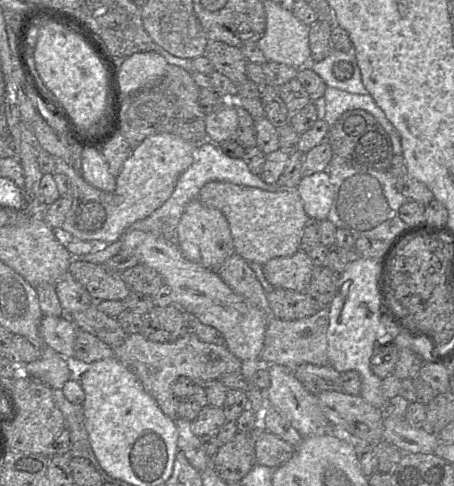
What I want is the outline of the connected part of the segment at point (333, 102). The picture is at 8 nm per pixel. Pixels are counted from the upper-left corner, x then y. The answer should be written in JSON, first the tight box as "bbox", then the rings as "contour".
{"bbox":[323,86,402,155],"contour":[[[327,86],[324,98],[325,113],[323,119],[330,127],[343,113],[349,110],[364,110],[373,115],[387,132],[394,154],[402,155],[402,145],[399,133],[371,95],[352,94]]]}

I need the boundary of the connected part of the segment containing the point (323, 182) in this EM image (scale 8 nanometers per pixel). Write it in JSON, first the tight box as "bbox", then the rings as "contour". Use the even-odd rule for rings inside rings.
{"bbox":[296,171,333,221],"contour":[[[327,171],[302,177],[296,187],[309,218],[324,221],[333,202],[333,185]]]}

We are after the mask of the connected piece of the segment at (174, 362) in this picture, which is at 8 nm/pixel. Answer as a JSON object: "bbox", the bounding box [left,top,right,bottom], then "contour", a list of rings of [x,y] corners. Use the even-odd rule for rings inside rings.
{"bbox":[112,331,242,421],"contour":[[[188,331],[173,342],[165,343],[151,341],[142,333],[130,334],[120,346],[112,349],[114,357],[135,374],[161,411],[174,421],[178,419],[178,398],[173,394],[172,385],[179,377],[187,377],[196,383],[202,383],[219,380],[227,374],[240,373],[242,368],[242,361],[227,347],[204,342],[193,331]]]}

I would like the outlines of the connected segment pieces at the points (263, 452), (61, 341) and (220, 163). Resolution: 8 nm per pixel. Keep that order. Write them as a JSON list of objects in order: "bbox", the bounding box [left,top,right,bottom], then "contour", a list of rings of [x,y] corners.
[{"bbox":[255,431,295,469],"contour":[[[268,431],[261,433],[255,443],[256,464],[276,469],[288,462],[295,447]]]},{"bbox":[39,315,77,359],"contour":[[[43,315],[39,325],[44,343],[66,359],[73,359],[77,330],[69,316]]]},{"bbox":[127,140,281,231],"contour":[[[209,140],[198,143],[193,151],[192,164],[180,175],[171,196],[162,206],[144,219],[135,221],[127,230],[151,231],[159,230],[162,223],[178,225],[185,206],[192,200],[197,199],[201,188],[211,181],[225,181],[236,185],[276,191],[281,189],[278,184],[269,185],[260,175],[253,174],[243,158],[231,158],[224,154],[219,144]]]}]

